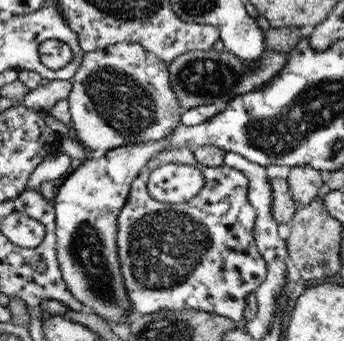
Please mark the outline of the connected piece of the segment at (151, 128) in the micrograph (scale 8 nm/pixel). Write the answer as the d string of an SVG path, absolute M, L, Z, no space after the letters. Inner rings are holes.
M120 42L103 49L85 52L72 80L72 92L68 95L72 136L87 150L89 156L104 154L118 146L158 142L174 132L183 114L178 97L170 87L169 63L136 42Z

